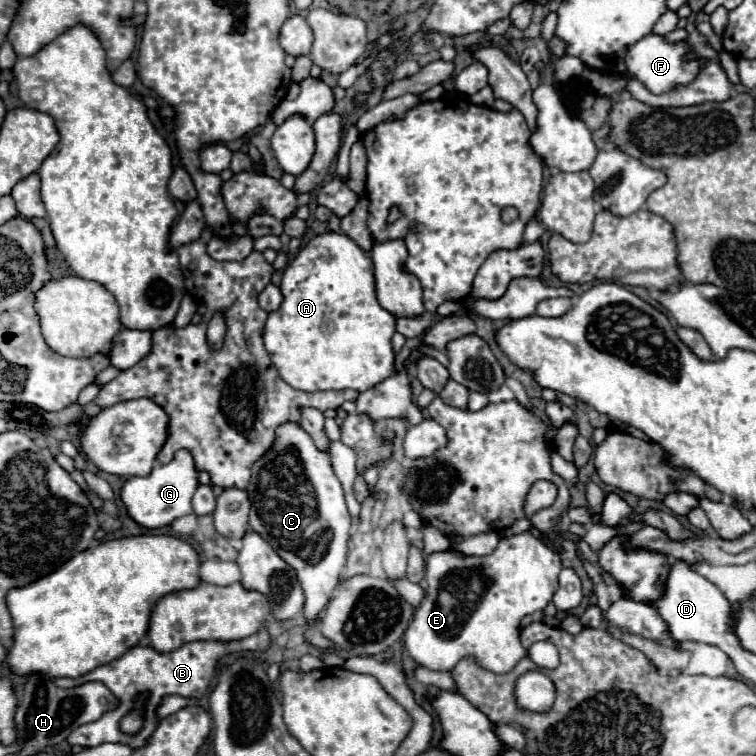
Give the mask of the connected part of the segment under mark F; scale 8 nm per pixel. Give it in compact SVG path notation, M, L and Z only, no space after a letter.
M647 34L645 38L641 38L641 42L635 42L627 54L625 54L625 66L627 72L641 80L653 94L661 94L665 90L671 90L673 86L691 82L697 76L699 66L705 62L705 58L697 58L691 62L683 62L683 56L689 52L689 46L683 42L677 44L667 44L663 40L663 36L655 36L655 34Z

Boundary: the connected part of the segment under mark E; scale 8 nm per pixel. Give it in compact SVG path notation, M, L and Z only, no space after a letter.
M531 532L515 534L511 538L501 538L499 546L487 556L465 556L463 552L457 550L431 554L425 570L425 580L427 580L425 598L415 610L413 622L405 632L405 646L411 658L419 666L437 672L451 672L459 660L469 656L479 666L497 674L505 674L513 670L513 666L523 656L527 656L527 650L521 646L521 638L519 638L521 620L527 614L545 610L555 590L559 588L557 576L561 568L563 566L559 554L551 550L547 544L539 542Z

